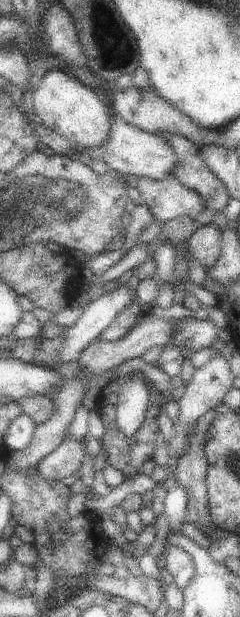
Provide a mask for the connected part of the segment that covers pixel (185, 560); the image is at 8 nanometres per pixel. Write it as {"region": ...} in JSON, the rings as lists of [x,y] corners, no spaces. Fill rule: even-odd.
{"region":[[[170,546],[165,558],[164,563],[159,564],[162,578],[186,589],[197,576],[195,559],[187,550],[178,546]]]}

